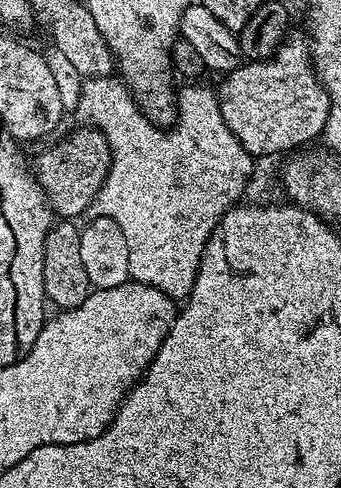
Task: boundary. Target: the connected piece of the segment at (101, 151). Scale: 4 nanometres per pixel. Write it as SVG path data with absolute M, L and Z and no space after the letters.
M81 127L70 135L66 141L45 149L35 161L35 176L45 192L49 207L61 219L77 219L77 216L88 214L91 203L99 195L103 183L109 174L111 155L107 139L92 127Z

